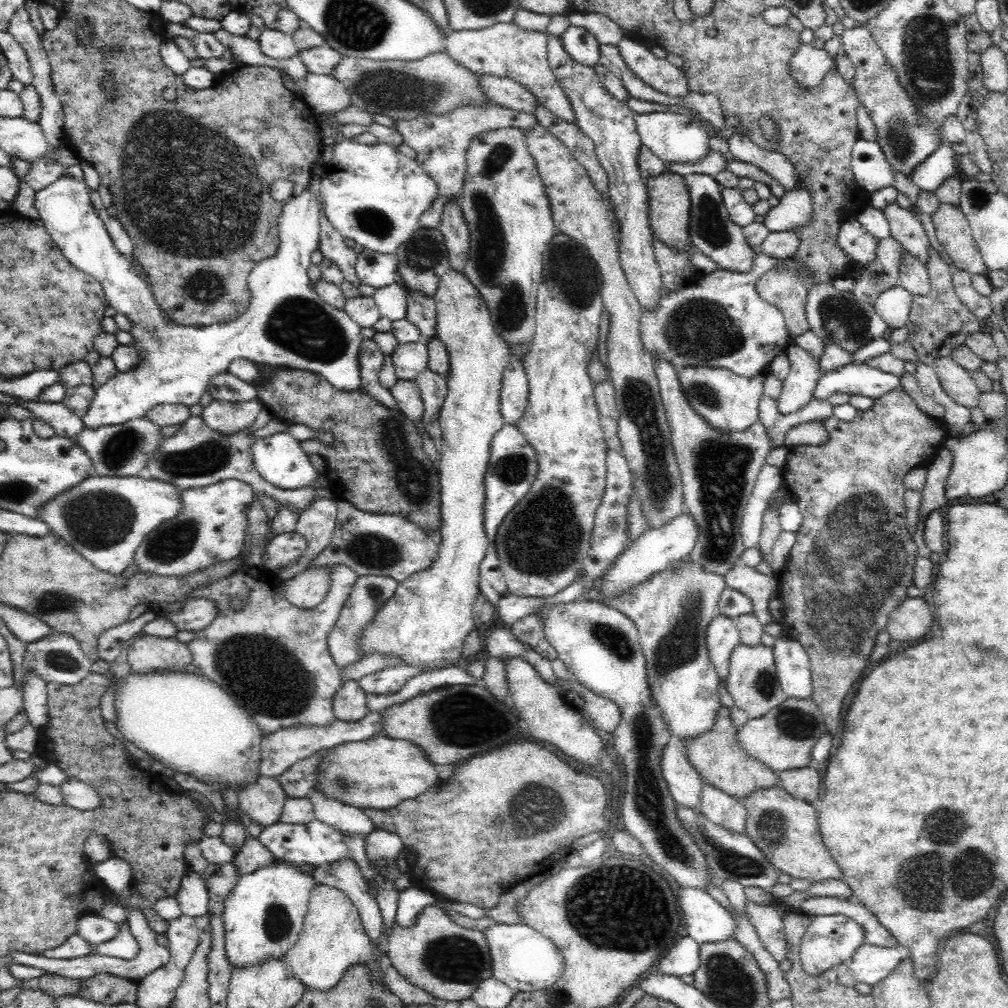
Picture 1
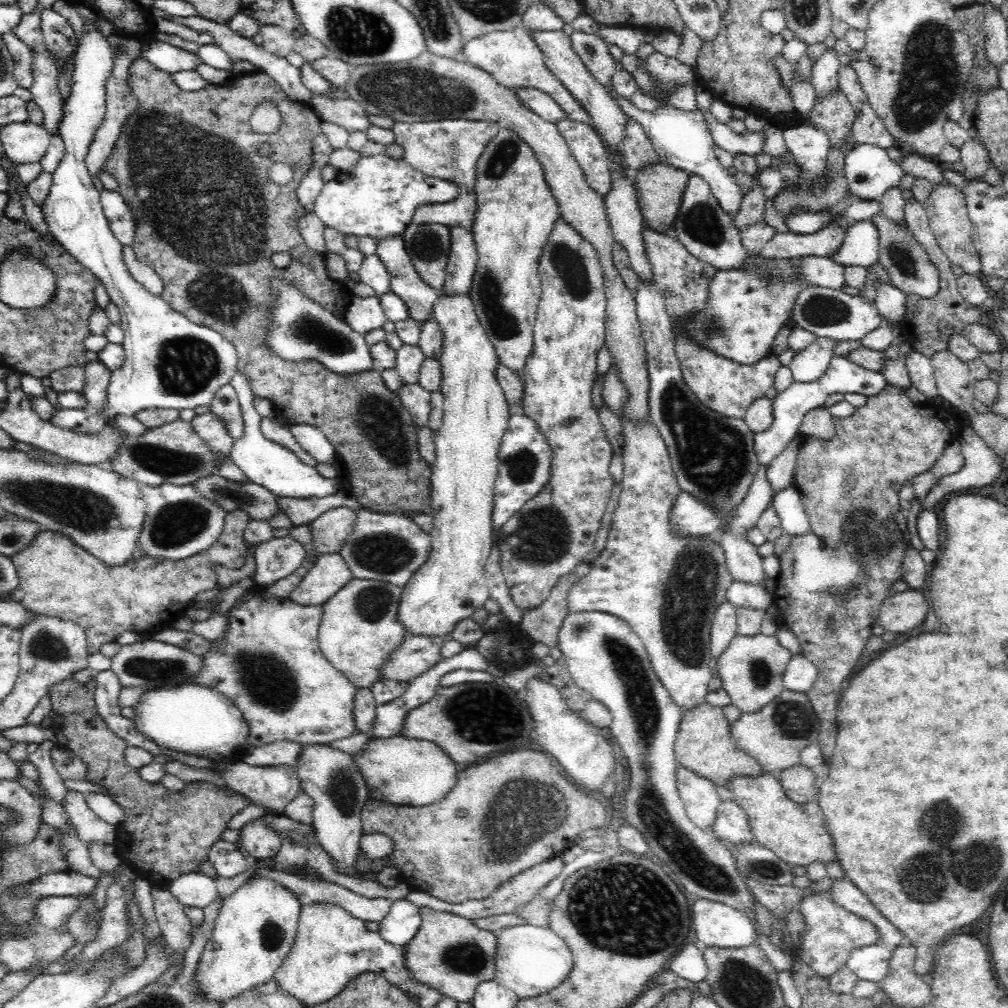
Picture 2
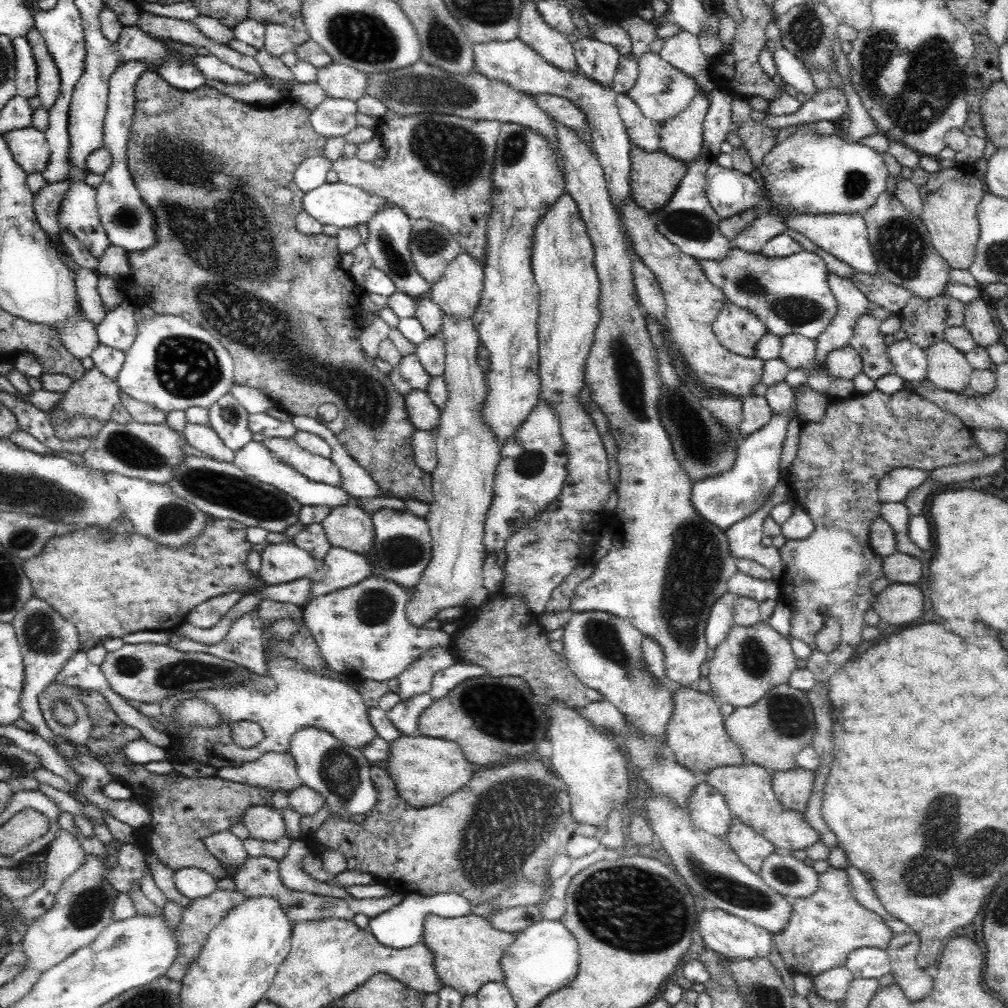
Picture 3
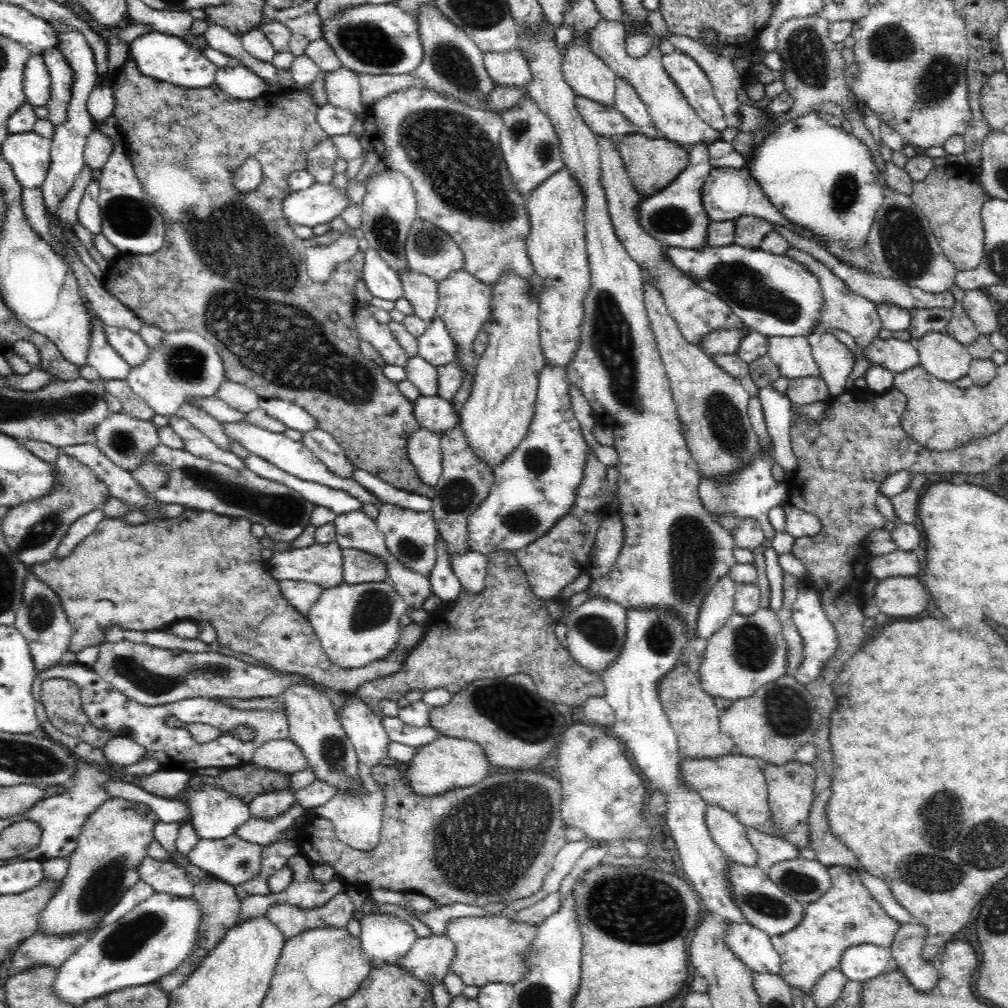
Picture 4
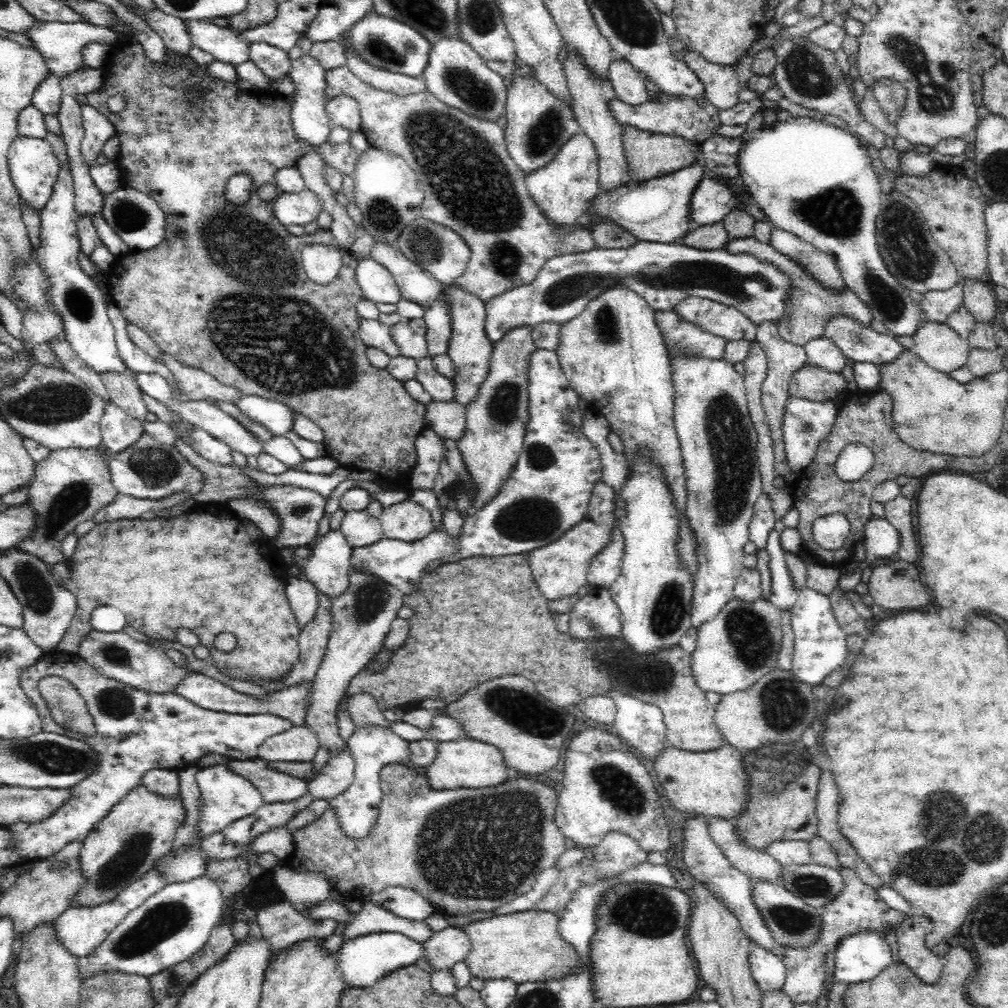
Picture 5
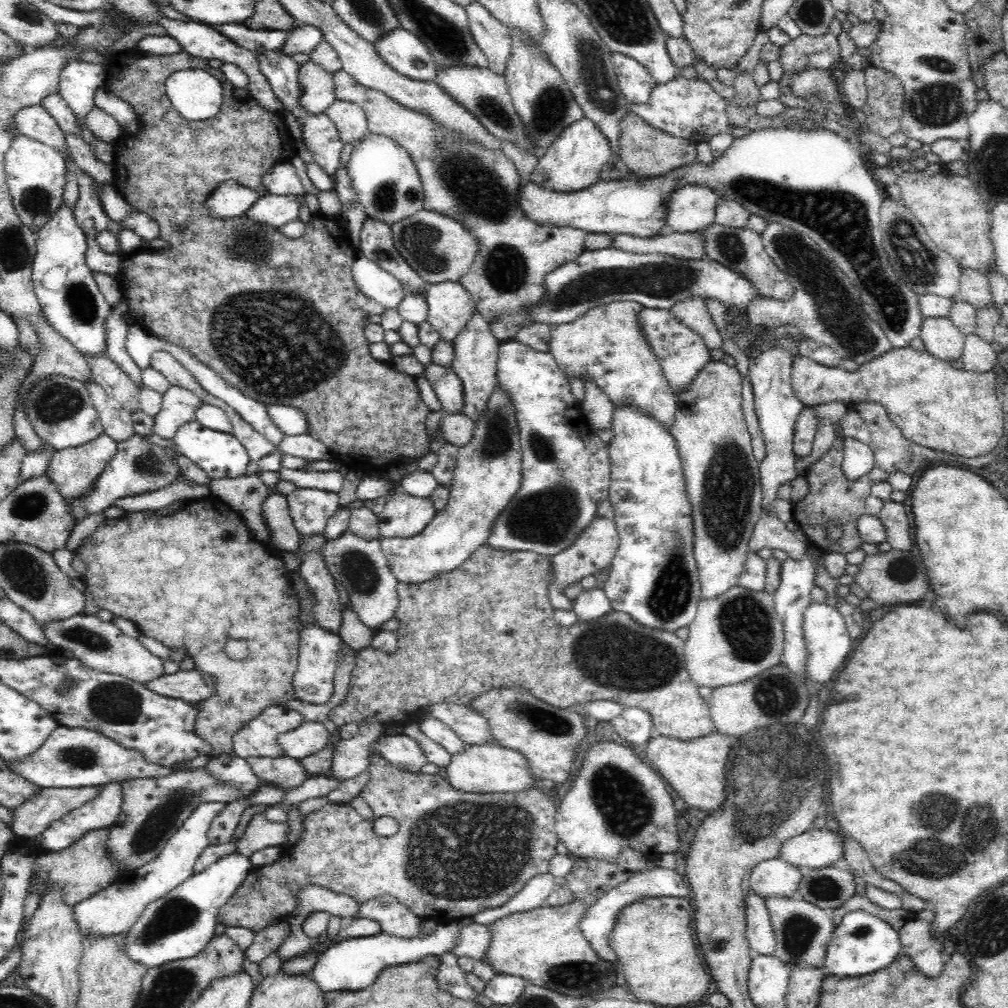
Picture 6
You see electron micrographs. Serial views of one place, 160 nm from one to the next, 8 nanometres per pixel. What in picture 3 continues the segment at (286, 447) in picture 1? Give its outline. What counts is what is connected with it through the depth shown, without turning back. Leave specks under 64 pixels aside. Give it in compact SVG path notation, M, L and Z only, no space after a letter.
M250 441L244 448L235 451L235 463L244 471L244 474L257 478L260 482L275 486L283 490L286 494L293 496L303 506L328 506L330 509L347 505L350 503L351 496L346 494L342 488L328 486L321 482L312 482L298 471L292 469L286 463L280 463L276 456L272 455L260 441Z

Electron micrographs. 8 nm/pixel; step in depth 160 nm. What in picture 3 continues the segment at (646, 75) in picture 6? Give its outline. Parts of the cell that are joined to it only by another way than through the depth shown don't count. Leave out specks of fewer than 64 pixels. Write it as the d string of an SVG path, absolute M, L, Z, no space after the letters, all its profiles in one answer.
M617 94L617 104L631 144L635 144L648 152L660 149L661 137L655 124L644 116L632 96Z

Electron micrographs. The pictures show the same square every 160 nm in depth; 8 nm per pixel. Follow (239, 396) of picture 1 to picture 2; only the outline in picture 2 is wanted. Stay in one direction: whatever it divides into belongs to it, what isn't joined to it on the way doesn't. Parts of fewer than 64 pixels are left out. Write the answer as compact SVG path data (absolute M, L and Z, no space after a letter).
M230 383L222 385L212 402L209 404L208 412L220 419L226 426L226 433L232 437L232 442L238 440L245 431L243 412L239 398L234 387Z

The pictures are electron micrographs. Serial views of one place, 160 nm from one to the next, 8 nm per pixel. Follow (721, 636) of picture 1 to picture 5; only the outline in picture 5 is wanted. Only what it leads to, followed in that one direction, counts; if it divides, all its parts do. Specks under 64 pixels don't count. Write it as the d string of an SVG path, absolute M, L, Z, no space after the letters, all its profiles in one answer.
M676 355L669 359L675 390L673 421L686 485L685 515L696 544L697 572L691 604L691 623L698 627L704 620L712 618L721 606L732 598L737 579L746 569L744 546L749 542L749 526L754 505L763 493L763 480L756 454L757 434L747 407L743 376L734 369L732 363L724 361L723 358L712 360Z

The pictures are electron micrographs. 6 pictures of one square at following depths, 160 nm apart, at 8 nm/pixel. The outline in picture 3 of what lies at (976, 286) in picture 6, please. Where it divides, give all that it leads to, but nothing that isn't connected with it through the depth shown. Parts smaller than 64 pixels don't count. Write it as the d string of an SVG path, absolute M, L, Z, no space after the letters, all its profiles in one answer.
M984 295L976 300L964 304L964 324L980 346L990 346L999 340L998 329L992 318L993 307L991 301Z

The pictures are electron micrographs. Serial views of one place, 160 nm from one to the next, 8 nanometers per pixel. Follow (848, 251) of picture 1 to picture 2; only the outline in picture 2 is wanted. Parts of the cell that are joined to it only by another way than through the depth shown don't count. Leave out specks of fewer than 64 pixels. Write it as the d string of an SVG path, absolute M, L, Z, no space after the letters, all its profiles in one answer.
M821 228L817 233L801 235L776 233L761 250L766 259L792 259L801 257L826 257L844 240L844 229Z

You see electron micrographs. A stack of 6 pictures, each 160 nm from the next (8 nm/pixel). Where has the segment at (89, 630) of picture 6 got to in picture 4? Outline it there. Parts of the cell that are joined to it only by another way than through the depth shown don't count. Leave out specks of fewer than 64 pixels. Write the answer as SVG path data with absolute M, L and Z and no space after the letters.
M126 638L118 640L118 642L108 642L107 640L101 642L97 647L96 663L91 668L122 694L126 694L128 698L144 706L158 706L159 704L178 702L184 698L196 697L208 699L218 698L218 696L220 698L280 696L291 686L306 684L305 681L308 680L305 674L274 672L264 667L247 664L232 655L223 656L216 652L184 652L179 656L174 656L168 650L153 648L148 644L135 644Z

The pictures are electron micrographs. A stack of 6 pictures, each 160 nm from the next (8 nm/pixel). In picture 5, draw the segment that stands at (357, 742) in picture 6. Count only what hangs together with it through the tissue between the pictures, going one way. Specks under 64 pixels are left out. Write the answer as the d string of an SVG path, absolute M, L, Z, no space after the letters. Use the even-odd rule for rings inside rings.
M368 693L352 695L348 700L349 716L356 728L381 726L389 727L390 722L386 720L383 711L380 710L376 699ZM344 746L338 754L332 755L330 759L325 762L322 768L316 773L314 780L307 784L308 793L314 795L314 799L334 799L350 788L350 785L354 782L355 768L356 765L353 754L347 746Z

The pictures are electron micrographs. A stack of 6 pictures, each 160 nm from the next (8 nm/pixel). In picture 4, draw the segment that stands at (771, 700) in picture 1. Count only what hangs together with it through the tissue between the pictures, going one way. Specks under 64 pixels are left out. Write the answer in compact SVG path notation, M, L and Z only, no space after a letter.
M758 607L744 616L733 611L728 620L706 638L706 649L697 672L702 690L728 700L748 698L758 688L786 673L787 647L778 615L771 607Z

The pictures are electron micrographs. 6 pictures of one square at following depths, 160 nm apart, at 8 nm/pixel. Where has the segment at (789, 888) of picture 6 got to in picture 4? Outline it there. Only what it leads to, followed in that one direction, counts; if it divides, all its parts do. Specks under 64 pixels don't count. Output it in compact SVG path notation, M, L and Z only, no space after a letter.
M707 805L705 821L714 842L723 853L742 866L758 867L758 853L748 840L746 827L726 810Z

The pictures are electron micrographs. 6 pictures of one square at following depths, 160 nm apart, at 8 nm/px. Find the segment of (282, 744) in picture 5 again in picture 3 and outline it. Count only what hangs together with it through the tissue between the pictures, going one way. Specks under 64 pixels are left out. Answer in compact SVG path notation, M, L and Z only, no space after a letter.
M270 750L242 766L216 769L215 776L240 784L260 786L274 792L284 790L290 793L303 784L297 773L296 761L289 750Z

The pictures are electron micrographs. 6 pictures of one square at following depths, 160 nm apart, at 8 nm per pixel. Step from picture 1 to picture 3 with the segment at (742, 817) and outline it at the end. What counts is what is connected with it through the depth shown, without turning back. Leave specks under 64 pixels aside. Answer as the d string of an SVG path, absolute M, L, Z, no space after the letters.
M732 819L727 832L727 840L739 859L750 870L760 872L763 862L776 852L775 846L763 834L758 834L752 827Z

